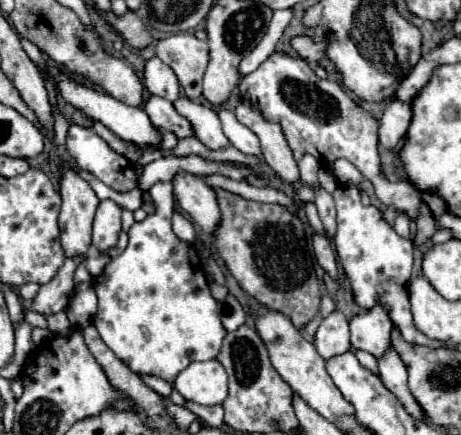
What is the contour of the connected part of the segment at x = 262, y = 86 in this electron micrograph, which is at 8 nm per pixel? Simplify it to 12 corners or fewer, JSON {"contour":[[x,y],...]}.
{"contour":[[274,52],[240,96],[280,122],[296,160],[352,162],[416,218],[412,184],[382,174],[378,122],[340,84]]}

